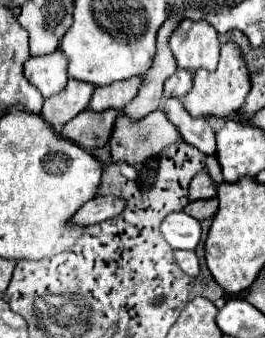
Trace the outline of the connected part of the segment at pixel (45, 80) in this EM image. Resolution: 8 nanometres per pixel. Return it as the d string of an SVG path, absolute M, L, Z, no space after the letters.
M58 49L54 53L48 53L48 55L30 57L24 63L26 79L44 97L52 97L64 89L64 85L68 81L66 69L68 69L68 57L64 57L64 53L60 53Z

